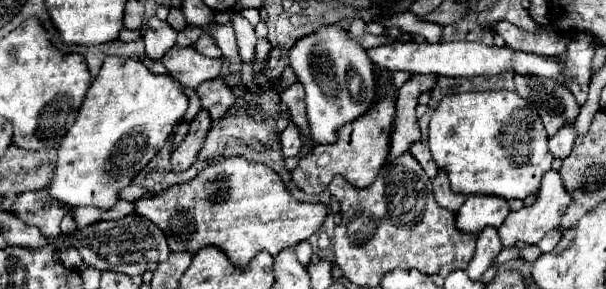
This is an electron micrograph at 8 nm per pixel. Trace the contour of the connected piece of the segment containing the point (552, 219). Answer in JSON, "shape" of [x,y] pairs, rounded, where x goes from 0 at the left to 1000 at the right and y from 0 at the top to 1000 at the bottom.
{"shape":[[[917,588],[901,595],[898,623],[894,623],[891,678],[884,685],[884,699],[878,713],[865,713],[861,727],[842,734],[832,782],[822,789],[822,817],[832,844],[832,858],[845,858],[845,851],[851,851],[851,837],[865,837],[868,851],[888,844],[901,803],[921,789],[921,768],[924,768],[927,740],[937,727],[937,713],[941,713],[941,671],[934,671],[924,602]]]}

